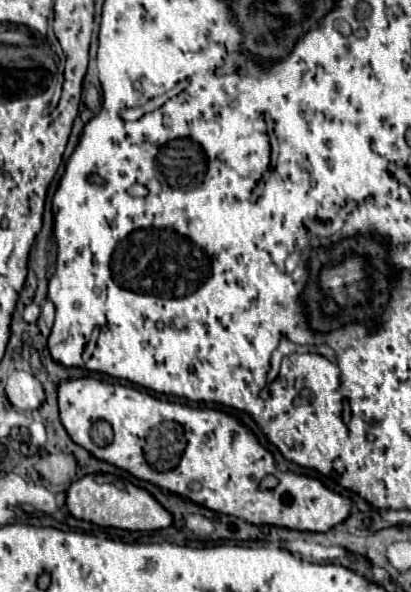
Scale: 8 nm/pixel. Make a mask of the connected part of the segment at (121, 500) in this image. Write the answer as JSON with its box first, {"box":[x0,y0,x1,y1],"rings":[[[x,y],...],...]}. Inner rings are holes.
{"box":[67,474,173,530],"rings":[[[93,474],[73,482],[67,490],[67,508],[71,516],[93,522],[103,529],[159,530],[173,524],[171,512],[165,510],[145,488],[131,482],[121,482],[113,474]]]}

